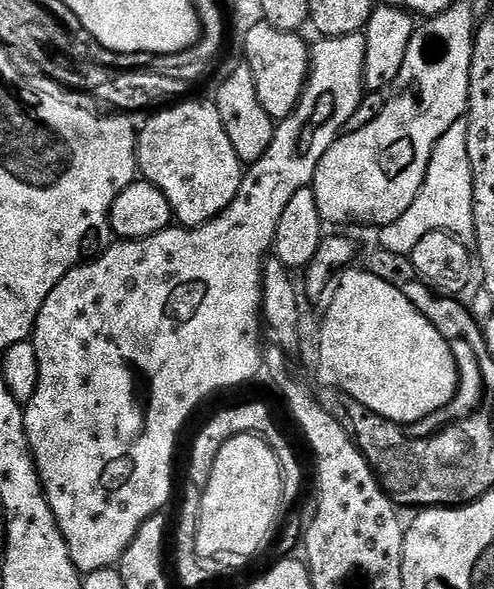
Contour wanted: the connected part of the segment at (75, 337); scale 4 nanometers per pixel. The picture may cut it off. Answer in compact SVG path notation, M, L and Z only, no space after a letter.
M353 32L352 34L344 34L343 36L323 36L315 39L315 44L310 48L310 74L306 78L306 86L302 89L302 97L298 99L298 104L294 108L294 113L288 118L277 121L274 129L274 137L272 138L272 146L268 146L268 150L264 154L264 158L260 158L256 163L249 165L245 169L242 177L242 185L236 194L236 198L230 203L221 214L216 218L212 218L208 222L204 222L195 228L183 228L181 226L171 226L165 228L163 232L152 234L143 240L122 240L121 242L111 243L110 247L102 253L101 256L91 259L89 262L83 263L81 266L74 268L64 278L60 278L60 282L52 290L52 294L48 294L48 298L44 298L44 306L40 306L40 314L36 318L36 326L34 327L34 335L32 342L36 346L36 360L40 362L40 382L36 384L36 394L32 394L32 398L24 406L22 417L24 418L24 426L26 427L26 437L30 443L30 453L34 456L34 465L38 467L38 476L42 479L42 491L46 493L46 501L52 510L52 514L58 523L58 529L62 531L64 542L68 546L68 554L72 558L72 562L77 566L79 573L95 572L96 570L104 570L117 565L122 559L124 550L128 550L128 546L136 538L136 534L140 530L140 526L148 518L159 515L163 511L162 507L170 500L170 495L174 492L174 447L178 444L178 431L186 424L186 419L194 412L194 407L201 400L209 398L213 392L218 392L221 388L234 388L237 384L246 384L258 372L258 367L261 369L264 364L264 343L262 344L262 336L264 340L264 321L262 315L262 268L266 265L268 257L271 255L274 247L274 239L276 238L276 226L280 226L280 214L284 214L284 209L288 206L288 201L294 197L296 190L304 190L311 187L316 174L316 166L320 166L320 158L324 158L324 154L330 147L333 146L335 140L343 135L348 118L352 118L352 114L356 114L356 106L360 106L364 95L364 54L366 53L366 37L362 32Z

